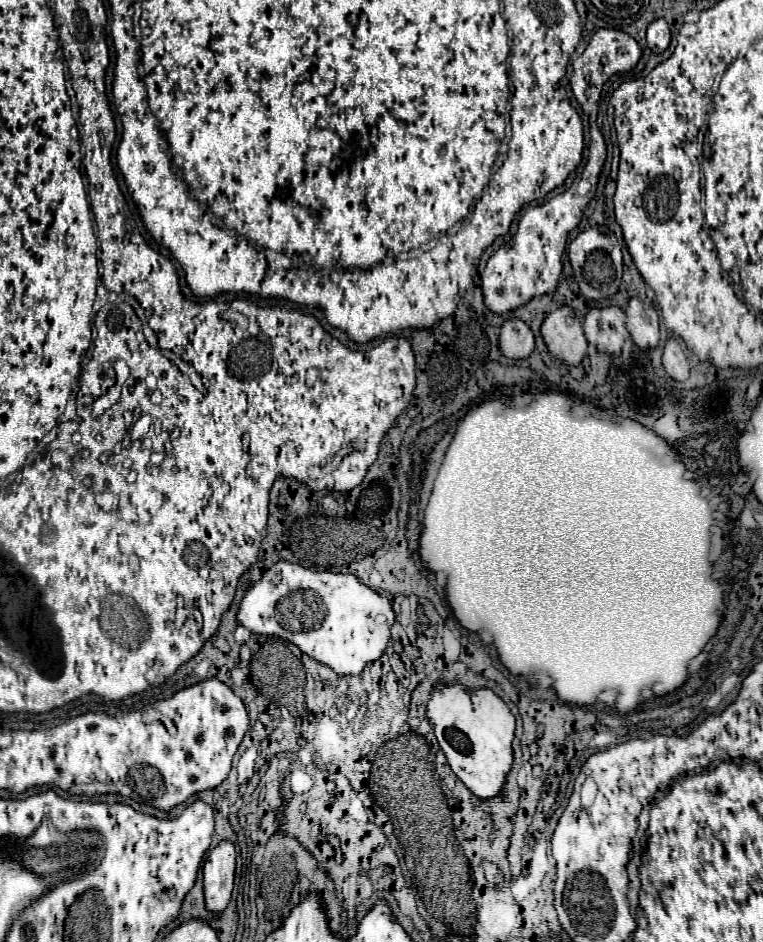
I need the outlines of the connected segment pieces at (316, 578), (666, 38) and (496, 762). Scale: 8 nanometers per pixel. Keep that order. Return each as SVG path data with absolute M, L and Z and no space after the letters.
M279 560L273 564L259 582L255 582L243 596L237 622L245 626L251 634L269 634L293 642L311 658L331 666L337 674L359 674L369 662L381 658L383 650L389 646L389 628L395 622L389 598L377 594L369 586L361 584L353 574L335 574L335 572L313 572L299 564Z
M657 18L655 22L651 22L647 28L647 46L655 54L661 54L667 50L669 42L671 42L671 30L669 30L667 22L663 18Z
M441 682L427 702L427 718L453 774L479 798L499 794L505 774L513 764L511 740L515 718L507 704L491 688L469 690L461 682Z

